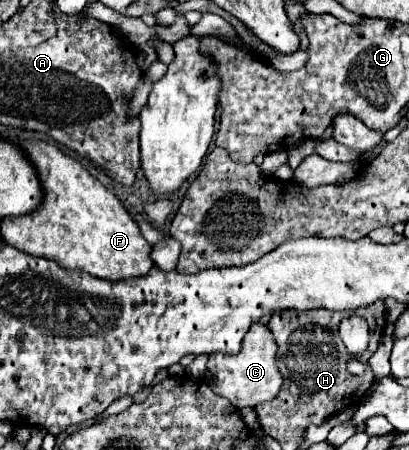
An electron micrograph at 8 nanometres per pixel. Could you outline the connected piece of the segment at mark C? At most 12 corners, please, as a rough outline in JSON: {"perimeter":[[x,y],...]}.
{"perimeter":[[254,323],[238,355],[210,355],[204,381],[238,409],[282,387],[272,331]]}

